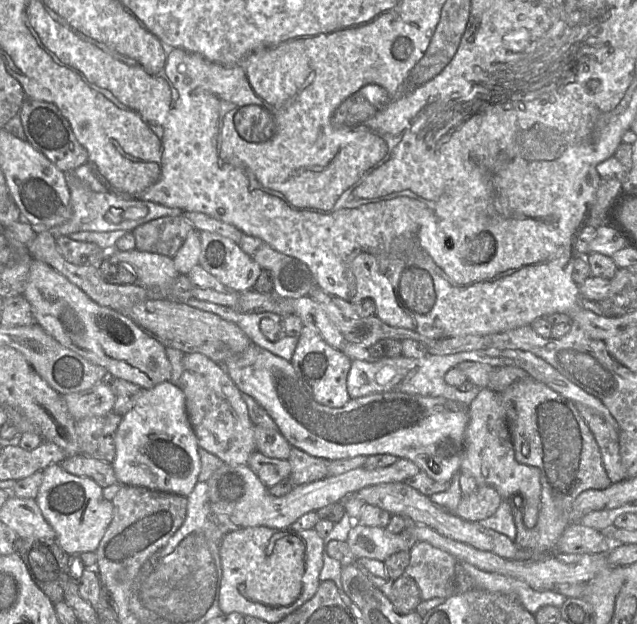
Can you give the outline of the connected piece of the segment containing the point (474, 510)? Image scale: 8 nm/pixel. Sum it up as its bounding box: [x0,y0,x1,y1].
[456,486,502,522]

